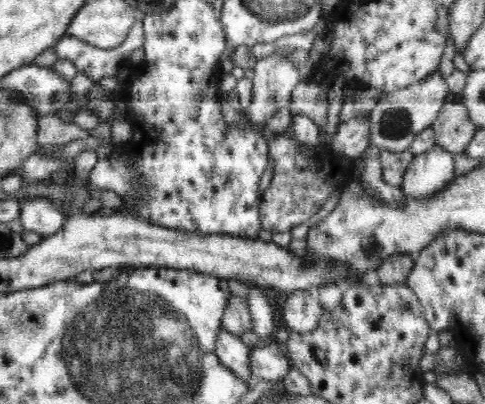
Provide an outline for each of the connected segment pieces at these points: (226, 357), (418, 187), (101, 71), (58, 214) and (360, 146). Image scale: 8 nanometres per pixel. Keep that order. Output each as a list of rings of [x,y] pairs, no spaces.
[[[223,326],[219,328],[215,342],[215,354],[218,360],[228,367],[236,377],[246,381],[249,387],[251,384],[255,385],[256,382],[251,374],[250,353],[250,349],[244,345],[240,337],[228,333]]]
[[[436,145],[426,154],[414,155],[408,167],[401,186],[406,197],[442,192],[456,178],[454,156]]]
[[[136,20],[127,37],[114,48],[98,48],[68,34],[60,37],[54,48],[57,60],[67,58],[75,64],[79,72],[90,76],[94,84],[99,84],[103,76],[116,78],[117,68],[126,59],[130,59],[134,50],[142,48],[144,43],[143,21]]]
[[[24,198],[20,199],[19,219],[26,231],[34,231],[47,237],[56,234],[66,218],[60,208],[48,199]]]
[[[371,116],[362,118],[352,118],[350,122],[340,123],[336,132],[336,137],[327,145],[335,154],[340,154],[346,158],[359,158],[366,148],[371,147],[370,129]]]

